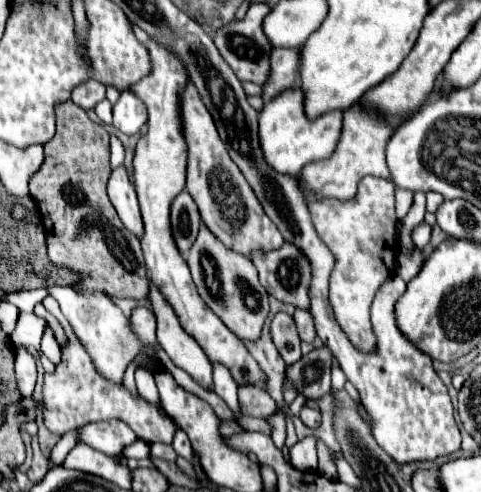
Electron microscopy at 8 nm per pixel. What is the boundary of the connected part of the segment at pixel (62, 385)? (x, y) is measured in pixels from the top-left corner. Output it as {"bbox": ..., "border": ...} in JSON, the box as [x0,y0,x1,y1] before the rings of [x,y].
{"bbox":[42,297,178,443],"border":[[[46,297],[42,305],[60,321],[68,335],[68,345],[62,347],[62,363],[56,365],[54,373],[44,375],[44,423],[50,431],[62,435],[74,427],[86,425],[86,423],[96,423],[96,421],[106,421],[106,419],[120,419],[132,427],[132,431],[138,435],[138,439],[146,443],[172,443],[174,433],[178,431],[178,425],[160,413],[156,405],[148,403],[140,395],[130,393],[124,383],[112,383],[106,381],[96,369],[94,363],[90,361],[90,355],[86,353],[84,345],[78,341],[72,325],[66,321],[62,315],[58,303],[52,297]]]}

